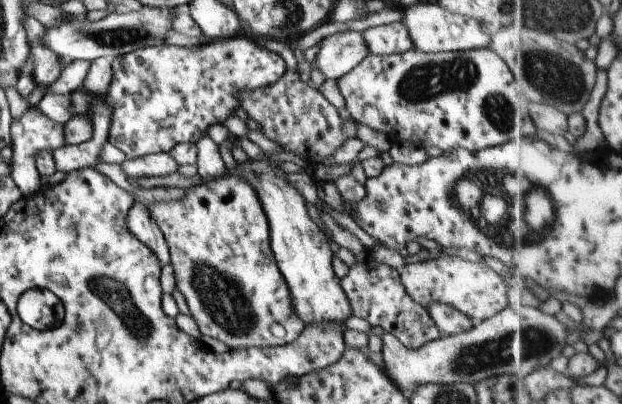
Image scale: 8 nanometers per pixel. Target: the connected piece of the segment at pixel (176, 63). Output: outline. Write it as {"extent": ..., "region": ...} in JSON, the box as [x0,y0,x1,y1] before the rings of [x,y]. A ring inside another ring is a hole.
{"extent":[72,34,286,159],"region":[[[245,34],[236,35],[236,38],[224,39],[221,41],[209,41],[205,40],[201,43],[201,46],[197,48],[187,48],[181,46],[160,45],[155,47],[146,47],[145,49],[138,49],[134,52],[122,55],[121,57],[115,57],[112,60],[112,70],[114,73],[109,95],[107,99],[97,99],[94,95],[91,95],[88,91],[85,91],[83,87],[72,92],[72,117],[75,115],[85,115],[90,120],[90,106],[93,101],[101,101],[104,105],[108,106],[108,109],[112,110],[112,124],[110,127],[108,141],[116,146],[119,150],[122,150],[127,156],[126,159],[137,159],[145,157],[152,153],[169,153],[178,143],[197,143],[204,135],[206,131],[212,126],[218,123],[223,124],[223,121],[230,115],[234,115],[236,107],[240,106],[239,97],[241,97],[244,89],[259,89],[264,85],[271,85],[278,82],[279,78],[283,77],[286,72],[286,65],[283,58],[275,52],[270,52],[260,48],[257,41],[245,36]]]}

